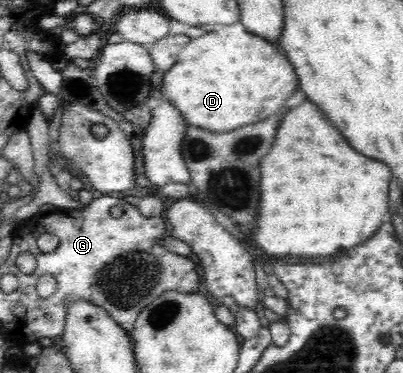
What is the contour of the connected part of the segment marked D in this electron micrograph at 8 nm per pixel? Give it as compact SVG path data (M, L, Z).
M241 21L234 24L212 22L209 25L216 26L212 27L212 30L219 29L191 39L177 55L175 65L165 71L162 82L163 98L167 98L182 113L187 124L215 133L236 130L244 124L260 122L278 112L282 104L299 88L299 80L293 64L276 50L274 44L270 44L276 40L268 40L244 30Z

